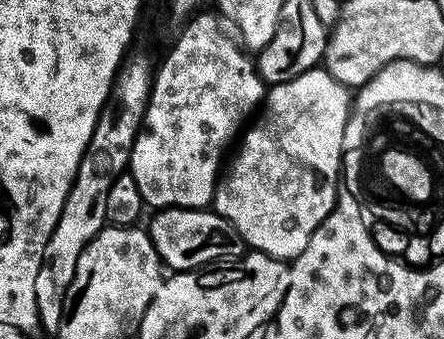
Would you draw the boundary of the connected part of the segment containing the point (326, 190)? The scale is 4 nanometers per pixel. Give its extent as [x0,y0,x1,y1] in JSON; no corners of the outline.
[213,67,353,262]

